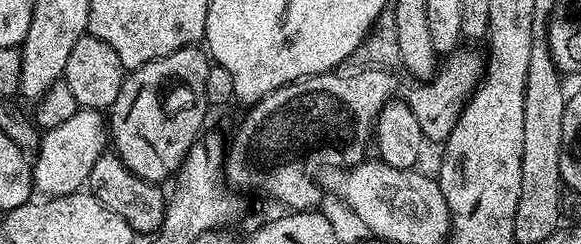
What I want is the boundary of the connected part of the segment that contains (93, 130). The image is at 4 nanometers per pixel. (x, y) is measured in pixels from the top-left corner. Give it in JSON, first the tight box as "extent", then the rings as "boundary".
{"extent":[32,109,110,196],"boundary":[[[78,109],[74,117],[62,121],[62,125],[47,128],[43,132],[40,148],[32,163],[32,186],[41,196],[69,195],[87,184],[90,169],[94,169],[94,161],[105,154],[110,143],[105,116],[103,119],[100,115],[103,114],[96,109]]]}

